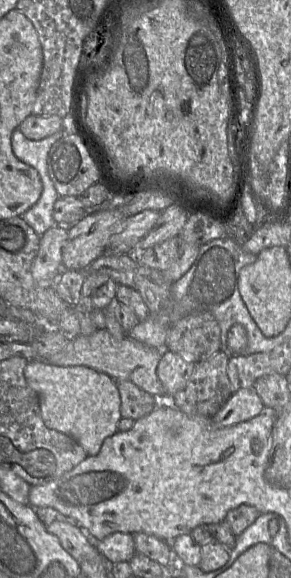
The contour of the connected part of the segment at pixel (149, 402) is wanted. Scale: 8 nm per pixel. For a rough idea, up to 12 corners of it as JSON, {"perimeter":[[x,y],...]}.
{"perimeter":[[115,380],[121,416],[137,420],[160,402],[128,380]]}

